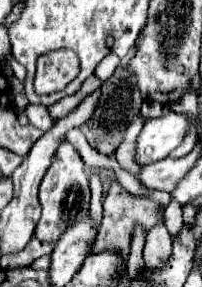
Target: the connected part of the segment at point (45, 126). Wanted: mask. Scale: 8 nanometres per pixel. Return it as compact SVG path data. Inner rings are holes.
M29 104L24 112L28 117L29 124L43 131L48 131L54 125L54 121L50 117L48 109L45 106Z

